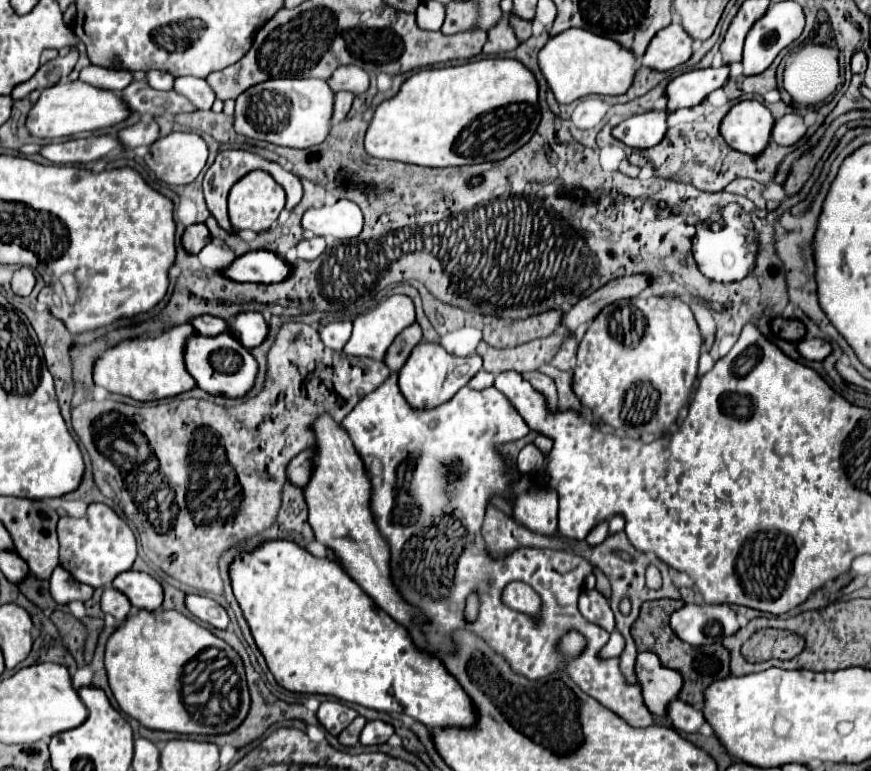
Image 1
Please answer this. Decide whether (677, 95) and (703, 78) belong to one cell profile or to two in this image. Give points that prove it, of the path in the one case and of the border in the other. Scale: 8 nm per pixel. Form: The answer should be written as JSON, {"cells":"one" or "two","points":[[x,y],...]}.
{"cells":"one","points":[[693,93]]}

